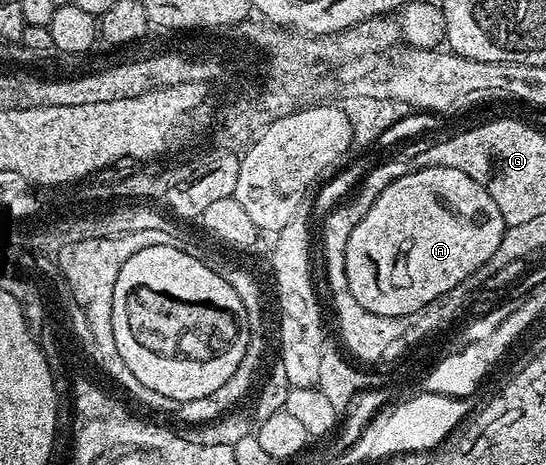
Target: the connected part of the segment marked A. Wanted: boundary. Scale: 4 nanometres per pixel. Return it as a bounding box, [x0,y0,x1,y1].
[345,165,506,315]

